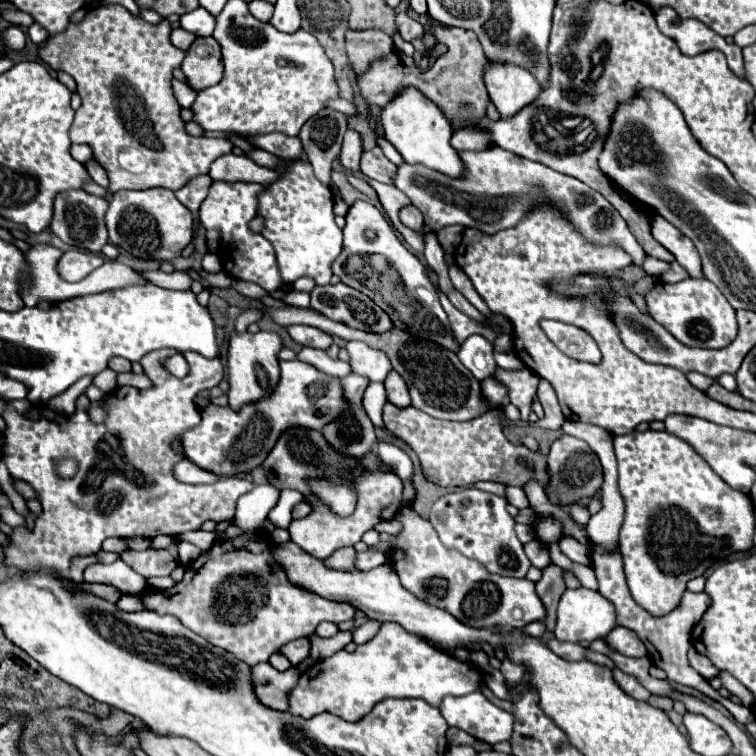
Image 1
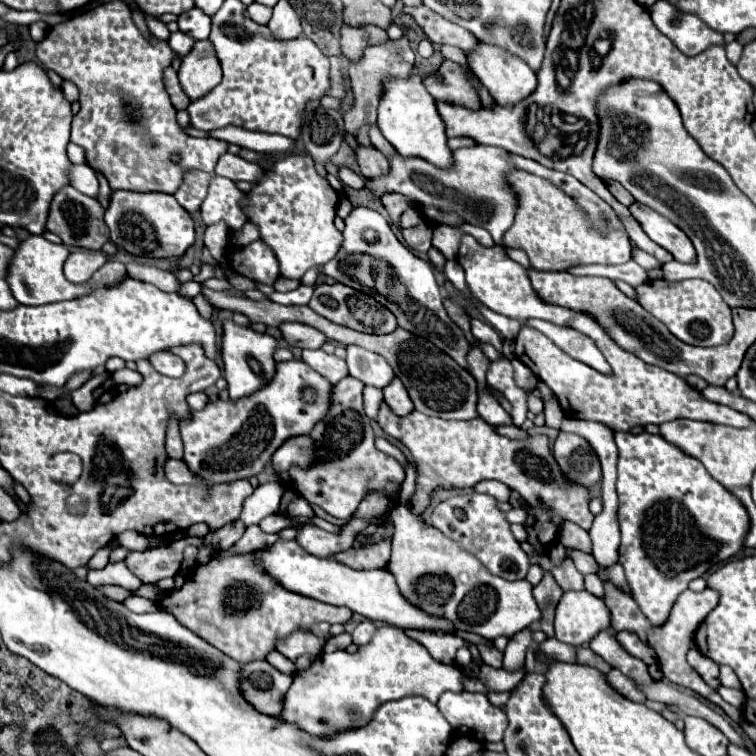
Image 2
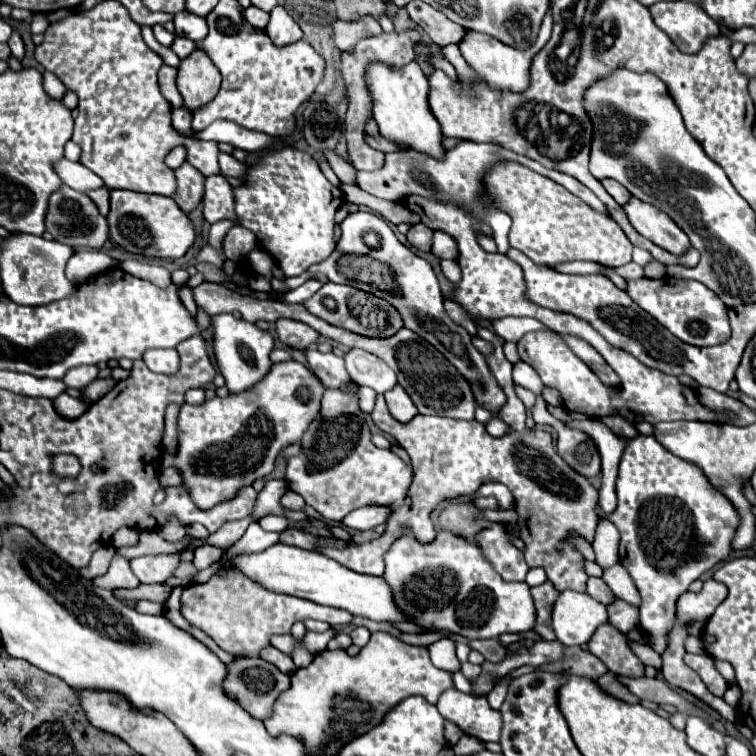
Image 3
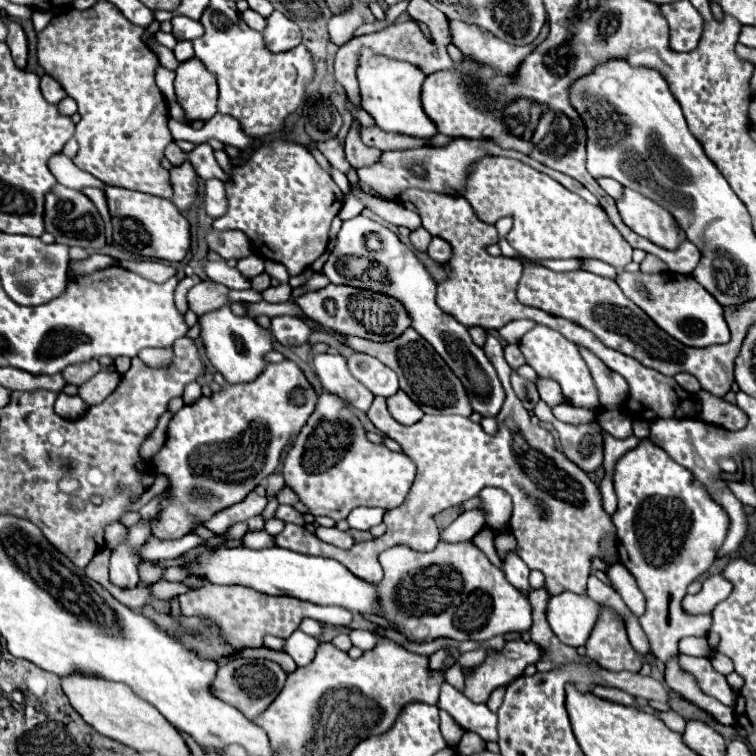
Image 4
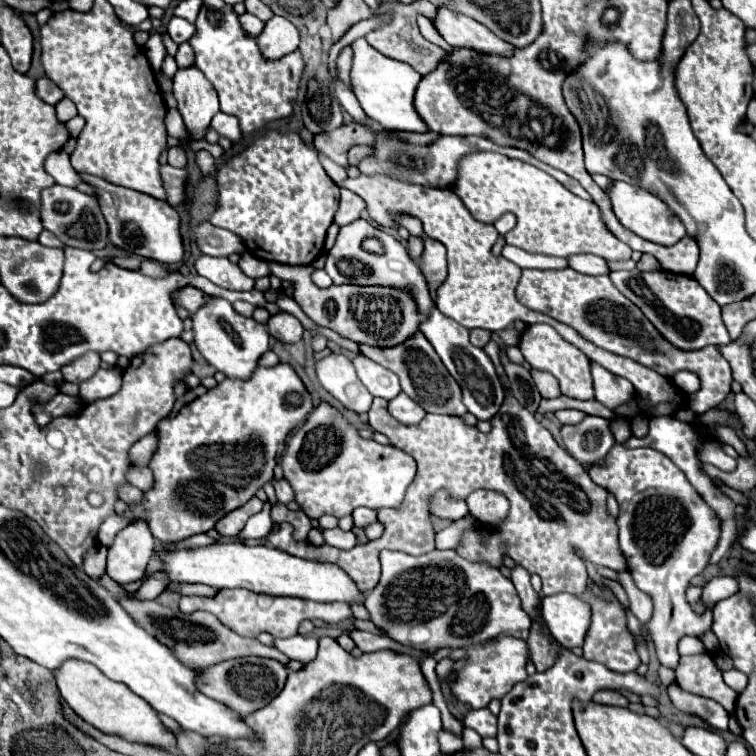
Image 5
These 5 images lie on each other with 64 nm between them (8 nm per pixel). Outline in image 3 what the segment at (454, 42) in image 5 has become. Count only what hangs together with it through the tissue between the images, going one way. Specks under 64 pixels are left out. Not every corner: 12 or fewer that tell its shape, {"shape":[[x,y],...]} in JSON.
{"shape":[[552,14],[536,44],[518,50],[464,28],[460,52],[500,92],[524,92],[530,60],[548,42]]}

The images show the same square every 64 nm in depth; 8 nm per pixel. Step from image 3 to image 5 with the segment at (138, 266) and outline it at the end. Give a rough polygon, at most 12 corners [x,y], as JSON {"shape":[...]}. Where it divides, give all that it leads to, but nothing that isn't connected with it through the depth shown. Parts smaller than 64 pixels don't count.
{"shape":[[142,260],[146,276],[166,276],[168,270],[152,260]]}

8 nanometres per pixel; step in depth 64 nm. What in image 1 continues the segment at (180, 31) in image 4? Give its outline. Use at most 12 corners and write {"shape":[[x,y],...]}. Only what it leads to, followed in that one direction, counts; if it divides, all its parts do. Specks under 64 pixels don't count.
{"shape":[[204,8],[180,16],[184,30],[206,38],[216,20]]}

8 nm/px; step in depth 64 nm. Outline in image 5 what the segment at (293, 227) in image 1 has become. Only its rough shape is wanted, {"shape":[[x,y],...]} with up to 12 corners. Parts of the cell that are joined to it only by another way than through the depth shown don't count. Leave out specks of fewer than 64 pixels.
{"shape":[[296,132],[218,166],[210,222],[312,264],[340,202]]}

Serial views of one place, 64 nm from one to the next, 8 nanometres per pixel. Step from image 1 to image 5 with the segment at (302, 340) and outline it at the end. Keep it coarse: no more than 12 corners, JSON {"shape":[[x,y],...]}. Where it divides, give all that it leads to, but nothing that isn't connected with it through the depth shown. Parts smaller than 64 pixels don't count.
{"shape":[[278,312],[268,332],[282,344],[302,340],[304,326],[292,314]]}

